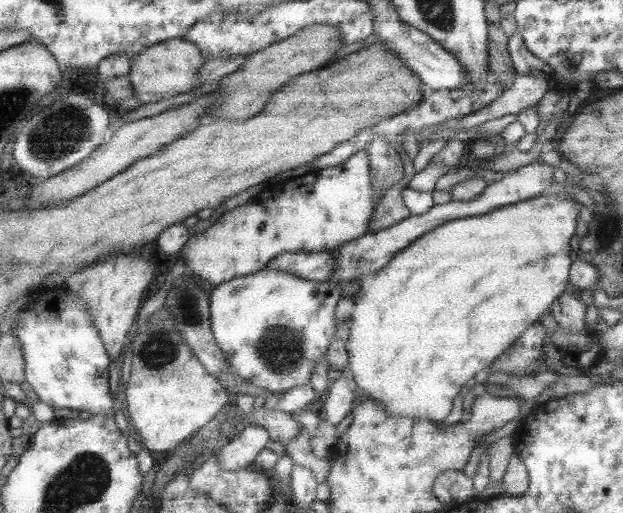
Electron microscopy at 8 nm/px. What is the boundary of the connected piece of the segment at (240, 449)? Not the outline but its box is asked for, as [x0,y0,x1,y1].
[216,422,272,470]

